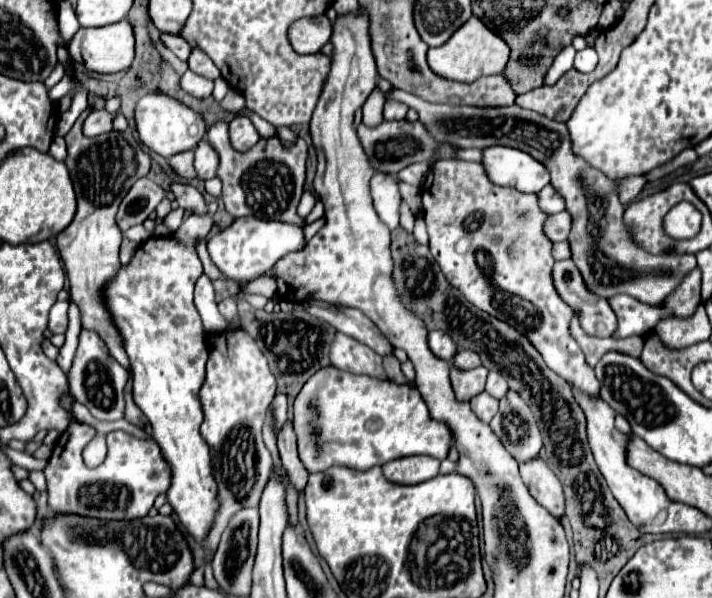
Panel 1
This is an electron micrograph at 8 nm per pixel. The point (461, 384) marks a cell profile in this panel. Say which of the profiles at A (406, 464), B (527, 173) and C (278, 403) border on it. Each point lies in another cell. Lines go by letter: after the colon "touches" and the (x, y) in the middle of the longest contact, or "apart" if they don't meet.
A: apart
B: apart
C: apart

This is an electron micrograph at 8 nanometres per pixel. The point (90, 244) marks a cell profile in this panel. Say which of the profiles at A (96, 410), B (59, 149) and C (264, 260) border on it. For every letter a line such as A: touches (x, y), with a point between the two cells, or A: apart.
A: touches (107, 347)
B: touches (66, 148)
C: apart

